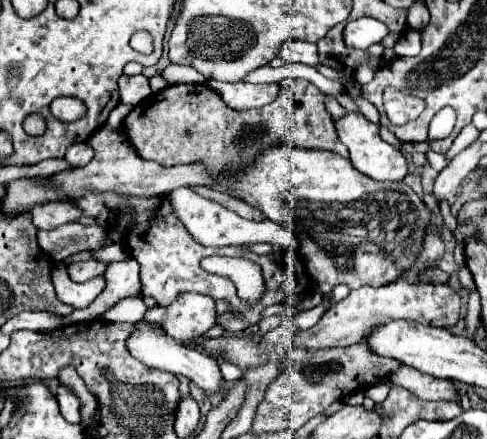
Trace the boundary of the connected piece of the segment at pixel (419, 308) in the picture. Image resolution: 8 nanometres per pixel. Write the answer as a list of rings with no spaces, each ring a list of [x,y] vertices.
[[[431,226],[429,236],[425,238],[425,250],[421,252],[421,258],[403,274],[397,282],[387,284],[383,288],[359,288],[351,290],[351,294],[335,304],[331,310],[327,310],[321,320],[307,330],[299,330],[293,338],[293,346],[301,350],[321,350],[321,348],[333,348],[333,346],[351,346],[365,338],[365,334],[379,324],[385,324],[389,320],[415,320],[429,326],[453,326],[459,320],[459,294],[449,288],[447,284],[417,284],[417,272],[423,268],[433,266],[437,258],[443,256],[443,242],[439,236],[435,236],[435,230]]]

